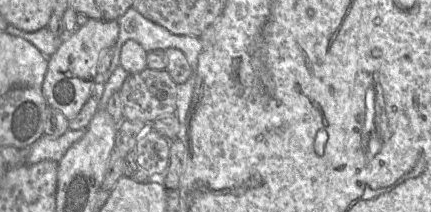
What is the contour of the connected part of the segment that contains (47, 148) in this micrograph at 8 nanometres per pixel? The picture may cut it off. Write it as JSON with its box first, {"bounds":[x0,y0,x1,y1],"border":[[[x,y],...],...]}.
{"bounds":[25,129,86,165],"border":[[[69,129],[60,137],[43,135],[31,146],[31,151],[25,159],[25,164],[33,165],[43,160],[59,162],[67,150],[84,136],[85,132],[86,129]]]}

